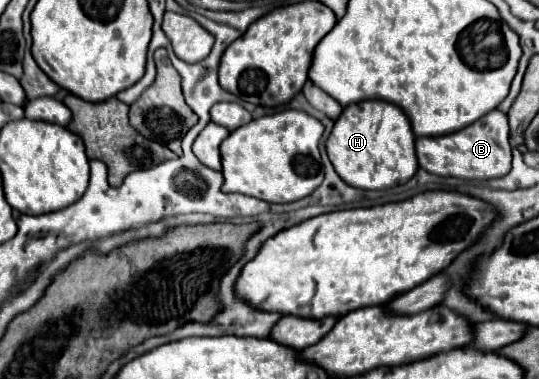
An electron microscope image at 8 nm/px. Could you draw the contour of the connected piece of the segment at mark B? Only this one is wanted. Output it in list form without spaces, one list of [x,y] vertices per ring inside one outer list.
[[[491,110],[471,126],[445,134],[415,140],[419,166],[437,176],[453,176],[463,180],[491,180],[509,174],[511,170],[511,146],[509,146],[509,124],[507,114]]]

